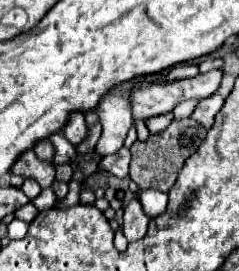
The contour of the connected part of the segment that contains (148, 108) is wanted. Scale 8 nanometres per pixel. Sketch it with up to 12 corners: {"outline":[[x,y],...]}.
{"outline":[[222,71],[130,91],[132,117],[170,113],[188,99],[206,99],[220,87]]}

